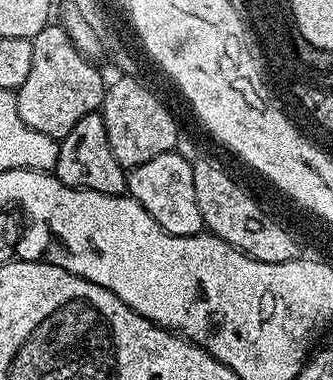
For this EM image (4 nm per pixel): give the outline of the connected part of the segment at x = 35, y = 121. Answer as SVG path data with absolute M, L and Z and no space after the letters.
M51 22L32 40L32 71L24 86L16 89L20 118L32 130L40 130L40 134L48 134L53 140L61 142L88 114L99 111L102 99L106 97L107 81L102 81L93 59L87 58L76 50L72 38L66 33L61 23Z

